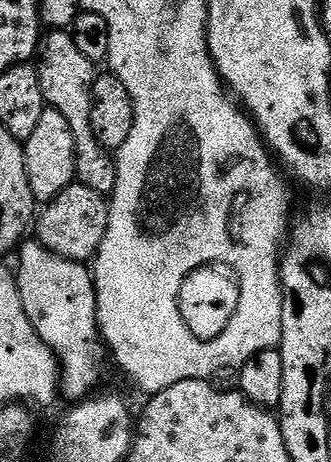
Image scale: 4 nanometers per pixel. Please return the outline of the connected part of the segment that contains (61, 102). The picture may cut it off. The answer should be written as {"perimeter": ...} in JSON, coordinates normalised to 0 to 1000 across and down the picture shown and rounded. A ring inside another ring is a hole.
{"perimeter":[[[169,63],[121,89],[112,149],[124,173],[130,219],[184,251],[196,251],[227,305],[227,383],[236,400],[281,407],[281,416],[332,424],[353,398],[344,340],[281,294],[281,182],[293,167],[290,136],[272,134],[227,93],[224,71]]]}

